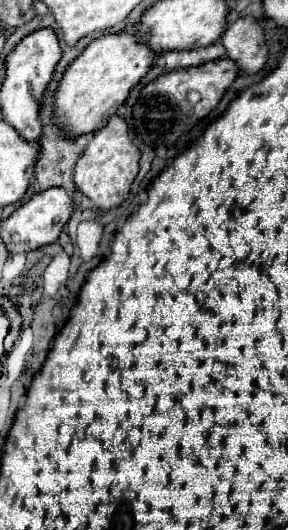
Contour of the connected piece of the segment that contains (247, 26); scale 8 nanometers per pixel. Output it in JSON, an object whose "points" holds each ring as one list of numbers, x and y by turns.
{"points":[[238,18,220,36,220,44,226,48,226,56,240,66,240,70,254,74,262,70,268,58,264,32,254,18]]}

